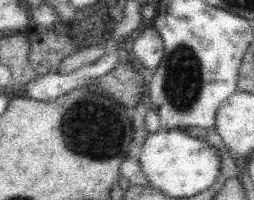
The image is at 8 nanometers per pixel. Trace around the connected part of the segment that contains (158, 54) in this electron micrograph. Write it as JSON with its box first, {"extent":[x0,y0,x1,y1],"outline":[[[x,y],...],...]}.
{"extent":[131,29,164,76],"outline":[[[154,29],[139,32],[131,42],[131,56],[149,76],[160,65],[164,54],[164,42],[161,35]]]}

